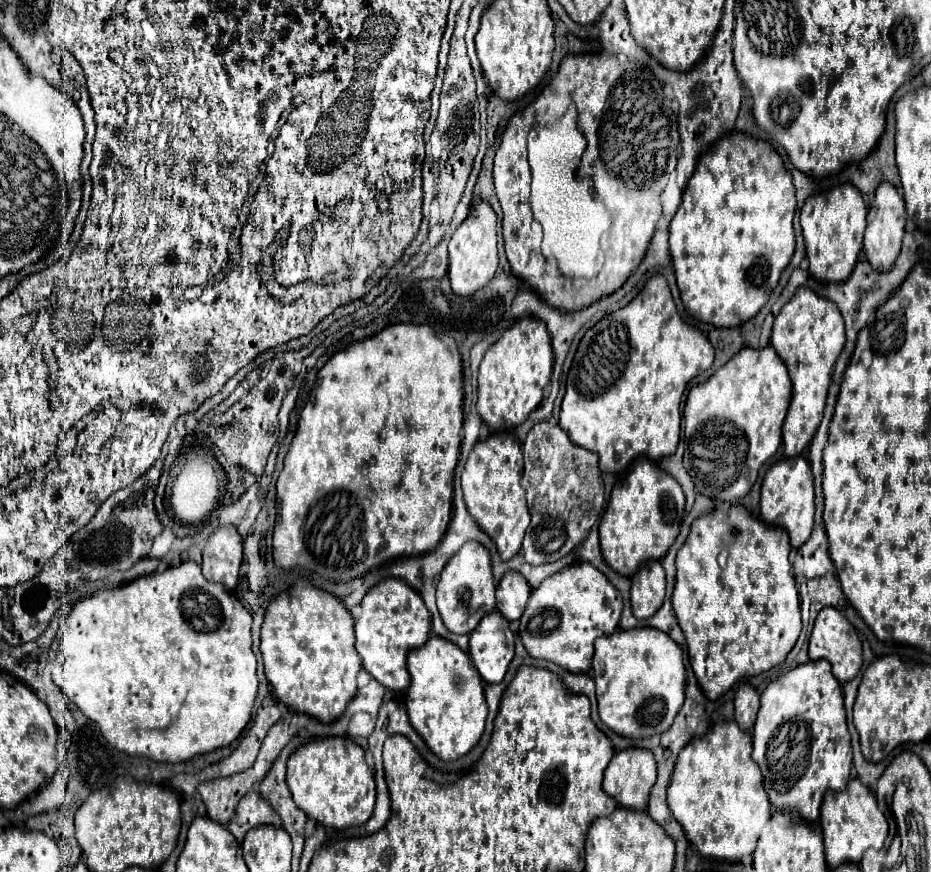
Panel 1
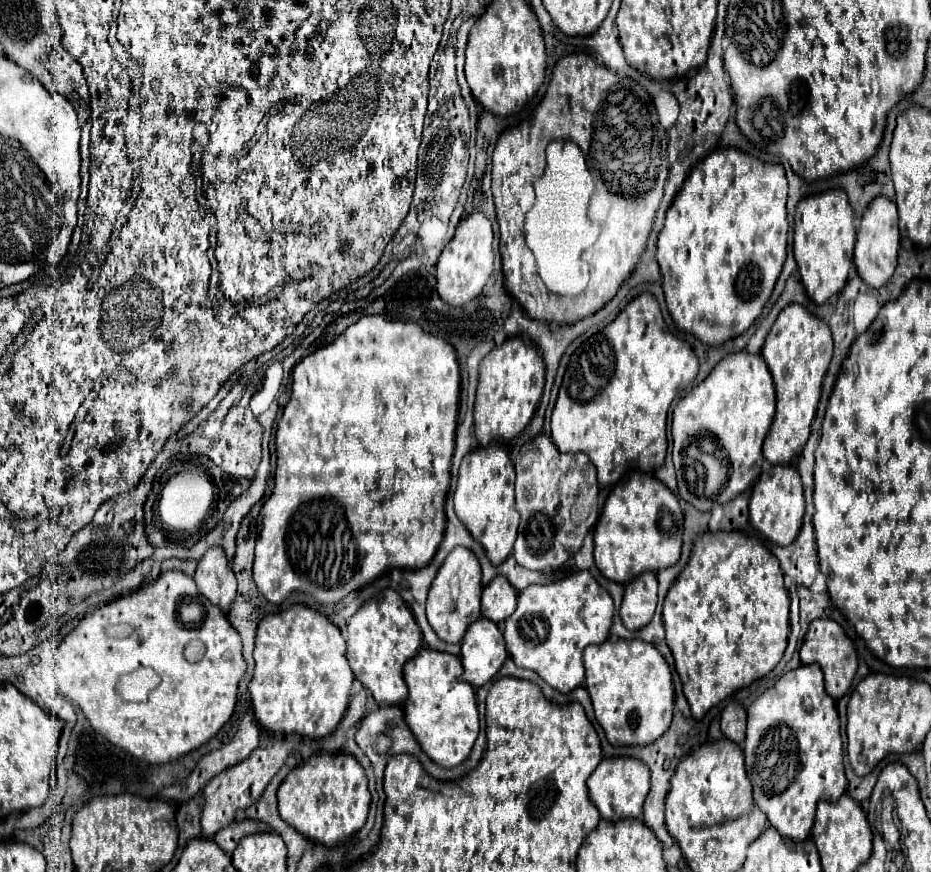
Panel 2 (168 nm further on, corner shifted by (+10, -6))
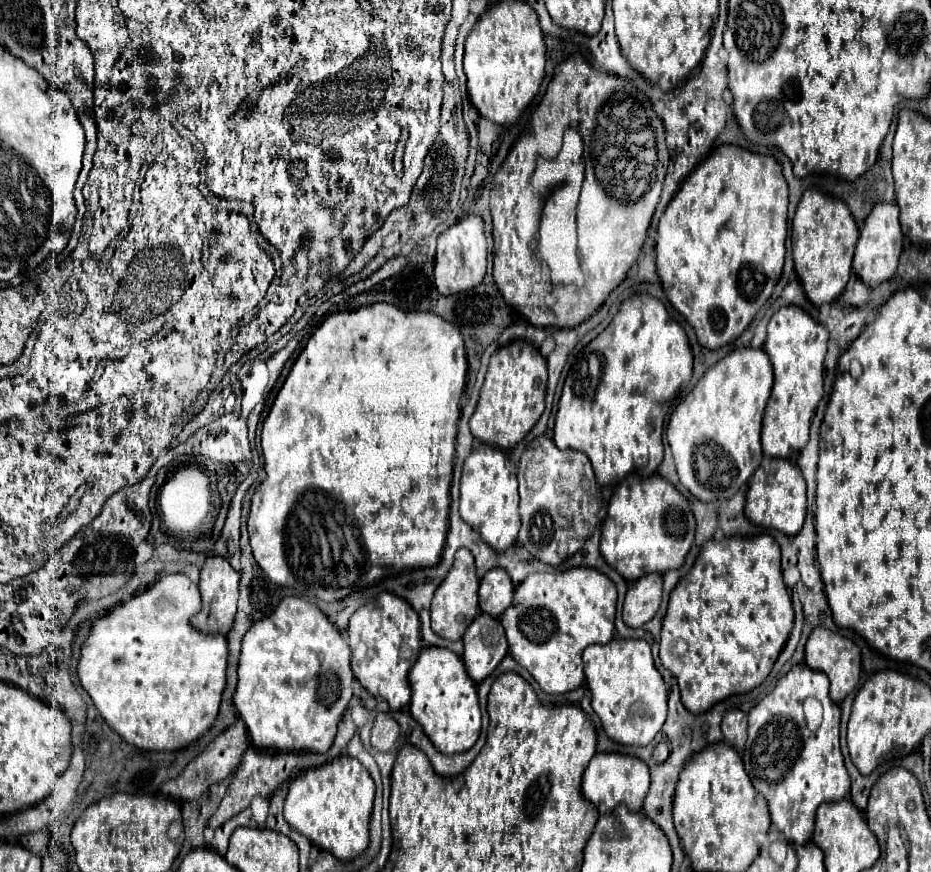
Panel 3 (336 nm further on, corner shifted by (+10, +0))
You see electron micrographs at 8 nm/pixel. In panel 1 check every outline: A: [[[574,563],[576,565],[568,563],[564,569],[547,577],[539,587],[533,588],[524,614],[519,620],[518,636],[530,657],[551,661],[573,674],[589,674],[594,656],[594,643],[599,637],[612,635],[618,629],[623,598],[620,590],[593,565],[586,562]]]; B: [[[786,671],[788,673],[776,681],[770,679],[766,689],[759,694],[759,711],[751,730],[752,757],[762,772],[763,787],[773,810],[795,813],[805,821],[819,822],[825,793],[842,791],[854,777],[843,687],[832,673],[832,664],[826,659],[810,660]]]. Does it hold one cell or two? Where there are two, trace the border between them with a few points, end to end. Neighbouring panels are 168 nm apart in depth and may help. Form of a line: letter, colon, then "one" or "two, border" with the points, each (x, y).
A: one
B: one

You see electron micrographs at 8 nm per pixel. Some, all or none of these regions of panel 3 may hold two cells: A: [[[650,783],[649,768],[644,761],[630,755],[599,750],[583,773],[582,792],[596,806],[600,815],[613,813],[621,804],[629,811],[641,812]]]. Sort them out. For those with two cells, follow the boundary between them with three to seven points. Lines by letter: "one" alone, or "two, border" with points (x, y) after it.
A: one

